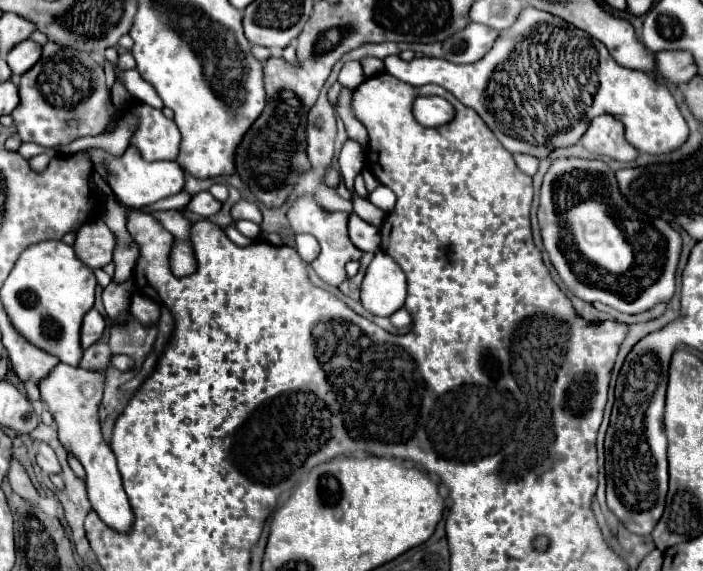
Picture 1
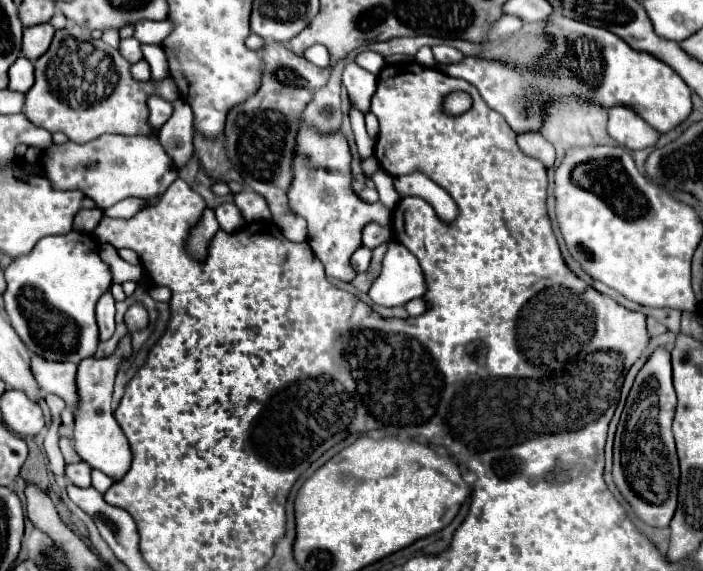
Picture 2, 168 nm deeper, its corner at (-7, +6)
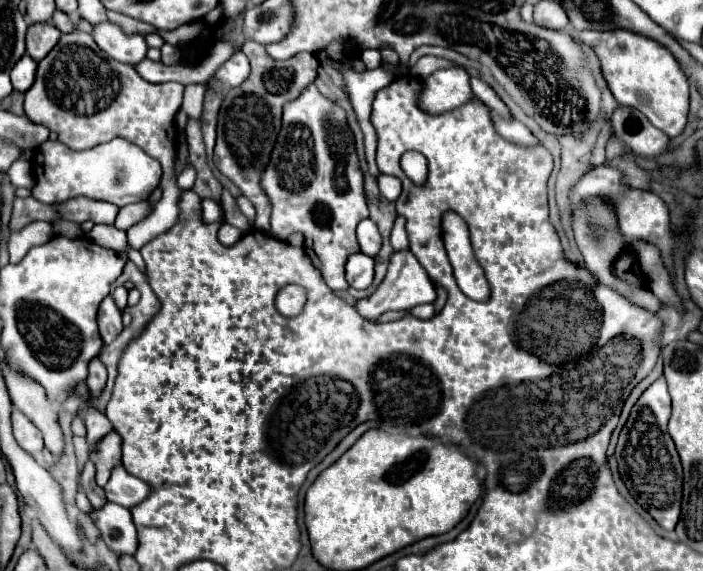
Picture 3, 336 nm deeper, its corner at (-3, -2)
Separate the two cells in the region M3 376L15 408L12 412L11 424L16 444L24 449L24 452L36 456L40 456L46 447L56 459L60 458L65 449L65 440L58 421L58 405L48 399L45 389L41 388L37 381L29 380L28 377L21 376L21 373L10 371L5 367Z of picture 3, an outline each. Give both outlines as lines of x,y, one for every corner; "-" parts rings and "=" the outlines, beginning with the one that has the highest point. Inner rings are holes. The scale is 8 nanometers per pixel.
3,368
3,376
14,408
24,413
41,431
46,449
57,459
63,455
65,440
58,421
58,405
47,397
45,389
37,381
29,380
21,373
=
16,408
12,412
11,424
16,444
24,449
24,452
40,456
45,444
38,427

